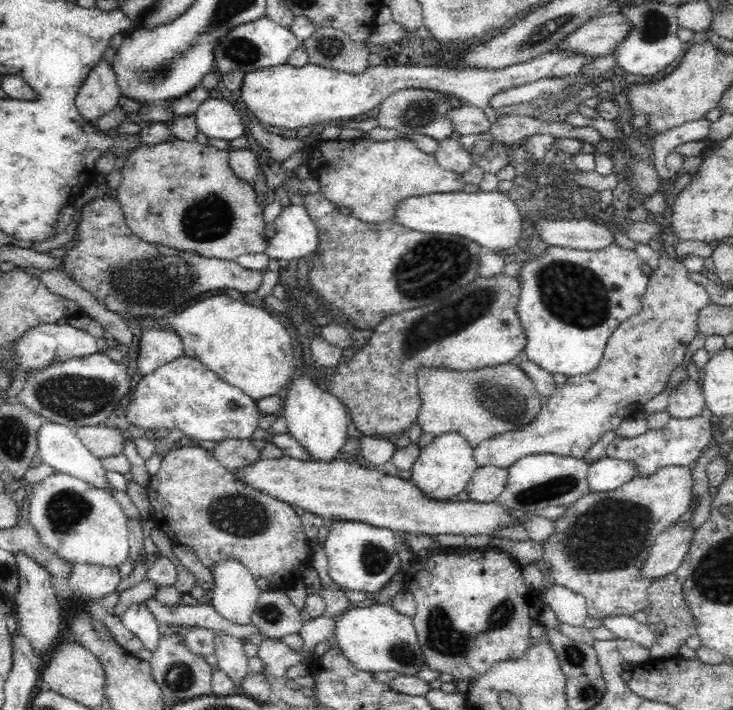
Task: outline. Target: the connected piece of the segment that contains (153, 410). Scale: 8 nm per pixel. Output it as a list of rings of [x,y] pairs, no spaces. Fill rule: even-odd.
[[[185,354],[140,378],[125,412],[126,420],[134,427],[153,433],[161,428],[168,432],[176,429],[196,443],[228,438],[250,440],[261,418],[252,398]],[[231,402],[236,402],[236,408],[230,407]]]

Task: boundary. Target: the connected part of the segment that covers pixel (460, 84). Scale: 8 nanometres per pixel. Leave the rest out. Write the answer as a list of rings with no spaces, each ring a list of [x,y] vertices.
[[[554,48],[532,60],[501,68],[502,70],[484,70],[474,67],[451,69],[451,67],[418,64],[400,66],[377,65],[368,67],[368,70],[359,73],[332,70],[310,62],[304,66],[299,66],[300,68],[294,68],[286,63],[246,73],[244,83],[242,88],[240,88],[240,98],[246,104],[248,110],[252,112],[251,114],[262,122],[265,127],[285,130],[287,132],[295,132],[299,128],[304,128],[304,126],[327,125],[336,120],[353,120],[356,116],[368,114],[383,100],[386,100],[388,96],[405,89],[429,89],[436,91],[436,94],[446,93],[457,96],[457,98],[467,102],[468,105],[482,109],[490,120],[490,124],[493,124],[497,120],[497,114],[494,109],[488,106],[488,101],[492,96],[539,79],[574,76],[581,73],[583,65],[593,59],[586,58],[583,54],[577,54],[577,52],[576,54],[571,54],[571,52]]]

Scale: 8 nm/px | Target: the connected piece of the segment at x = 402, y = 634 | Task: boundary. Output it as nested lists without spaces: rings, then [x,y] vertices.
[[[387,603],[354,607],[336,618],[334,642],[358,670],[370,673],[396,670],[401,675],[414,675],[425,665],[424,654],[413,625],[413,617],[404,616]]]

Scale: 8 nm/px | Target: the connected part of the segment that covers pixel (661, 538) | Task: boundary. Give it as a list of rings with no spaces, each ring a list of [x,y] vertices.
[[[674,523],[658,534],[649,551],[642,575],[658,579],[674,573],[690,550],[694,530],[689,523]]]

